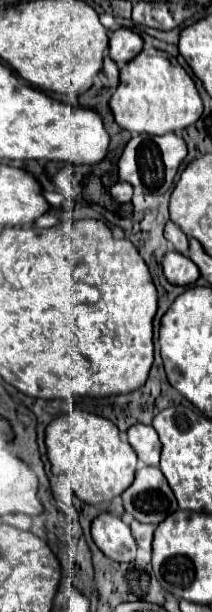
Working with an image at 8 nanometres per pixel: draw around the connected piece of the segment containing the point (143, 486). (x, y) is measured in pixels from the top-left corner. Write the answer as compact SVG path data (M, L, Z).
M158 467L136 469L134 483L122 493L124 511L140 523L158 525L178 509L176 497Z

